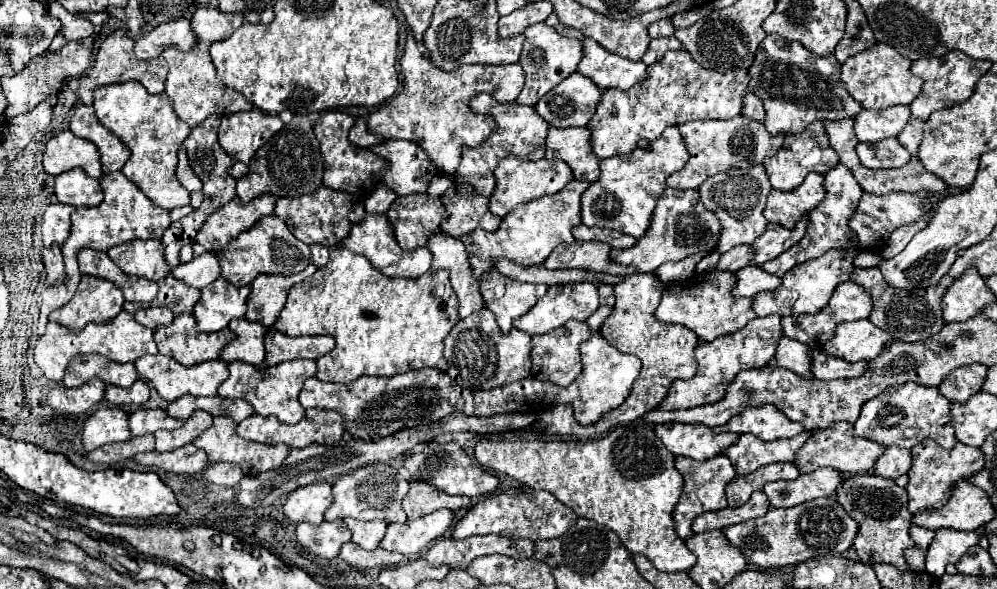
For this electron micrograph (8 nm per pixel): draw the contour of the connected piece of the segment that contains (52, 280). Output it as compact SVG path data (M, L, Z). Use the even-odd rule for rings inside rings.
M53 244L41 252L41 264L45 264L45 276L49 276L49 288L59 286L65 280L65 264L59 249L57 244Z

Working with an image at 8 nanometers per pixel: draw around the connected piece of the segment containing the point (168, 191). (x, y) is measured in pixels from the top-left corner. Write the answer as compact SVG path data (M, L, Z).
M139 82L109 84L95 90L93 108L99 122L131 150L131 160L121 170L125 178L133 182L147 198L151 198L167 210L187 206L189 192L185 192L185 188L177 180L175 166L177 150L191 132L191 126L187 126L183 120L175 116L169 96L165 96L165 92L149 94L145 86L141 86Z

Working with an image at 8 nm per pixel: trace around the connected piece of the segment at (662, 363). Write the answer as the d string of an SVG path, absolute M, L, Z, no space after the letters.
M633 274L629 278L625 278L625 282L615 286L615 310L613 314L603 322L601 326L601 336L615 346L617 350L625 352L625 354L635 354L641 360L641 372L637 376L637 382L631 388L631 396L625 398L625 404L621 404L619 408L615 408L613 412L607 412L605 416L601 416L601 420L597 424L591 426L583 426L577 424L573 410L569 410L569 406L553 406L547 408L541 418L539 424L543 426L543 432L547 434L565 434L565 436L575 436L581 440L593 440L599 438L605 430L617 426L617 424L629 424L635 418L645 416L645 412L653 410L667 394L669 384L677 378L691 378L695 374L695 358L693 358L693 350L697 346L697 336L685 328L685 326L675 326L675 324L665 324L655 320L653 312L659 304L661 298L661 282L657 280L655 274Z

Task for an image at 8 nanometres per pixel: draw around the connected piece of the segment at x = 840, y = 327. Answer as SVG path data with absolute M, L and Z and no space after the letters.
M867 318L855 322L841 322L835 328L833 340L827 340L823 350L829 356L843 358L847 362L873 360L883 350L883 344L893 340L889 332L873 326Z

